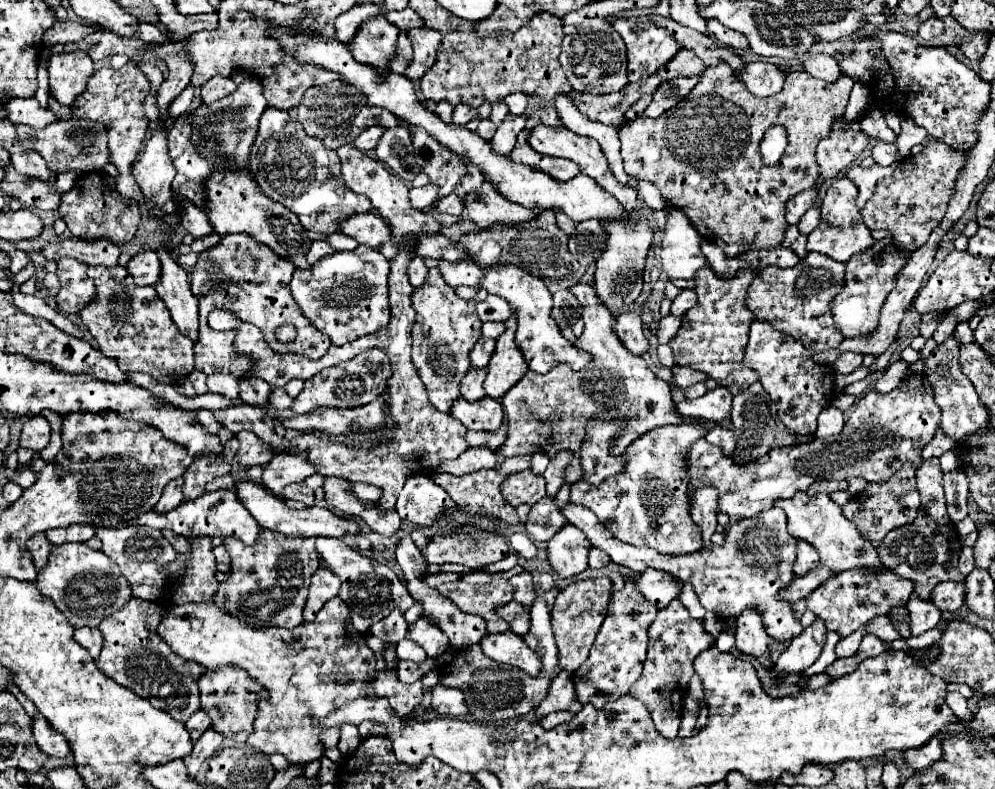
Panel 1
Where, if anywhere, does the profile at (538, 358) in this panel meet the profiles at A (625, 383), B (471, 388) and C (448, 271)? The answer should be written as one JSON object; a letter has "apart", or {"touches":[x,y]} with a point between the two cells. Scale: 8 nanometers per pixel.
{"A":{"touches":[566,364]},"B":"apart","C":{"touches":[481,277]}}

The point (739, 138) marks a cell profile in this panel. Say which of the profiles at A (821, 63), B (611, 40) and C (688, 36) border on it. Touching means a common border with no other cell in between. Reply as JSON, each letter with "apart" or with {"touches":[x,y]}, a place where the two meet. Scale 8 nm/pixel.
{"A":{"touches":[821,79]},"B":"apart","C":{"touches":[724,63]}}

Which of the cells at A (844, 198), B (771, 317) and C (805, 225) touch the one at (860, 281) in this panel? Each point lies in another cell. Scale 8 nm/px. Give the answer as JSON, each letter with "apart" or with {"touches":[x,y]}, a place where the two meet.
{"A":{"touches":[861,253]},"B":{"touches":[832,300]},"C":"apart"}

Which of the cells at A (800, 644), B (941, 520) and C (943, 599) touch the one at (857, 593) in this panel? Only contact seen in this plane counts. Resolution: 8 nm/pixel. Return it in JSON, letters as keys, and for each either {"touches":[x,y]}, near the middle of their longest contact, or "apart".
{"A":{"touches":[824,622]},"B":{"touches":[902,577]},"C":"apart"}

